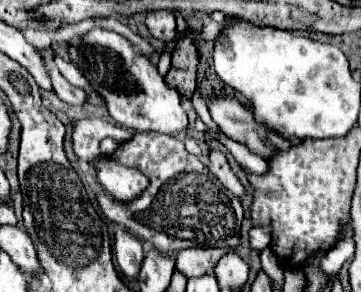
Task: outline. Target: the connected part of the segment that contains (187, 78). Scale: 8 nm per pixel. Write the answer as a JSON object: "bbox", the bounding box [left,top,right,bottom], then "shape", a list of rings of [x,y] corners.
{"bbox":[166,32,198,96],"shape":[[[190,32],[182,34],[182,38],[176,42],[176,48],[172,52],[172,66],[168,70],[166,82],[170,86],[176,86],[180,94],[188,96],[196,88],[196,66],[198,66],[198,46],[190,38]]]}

